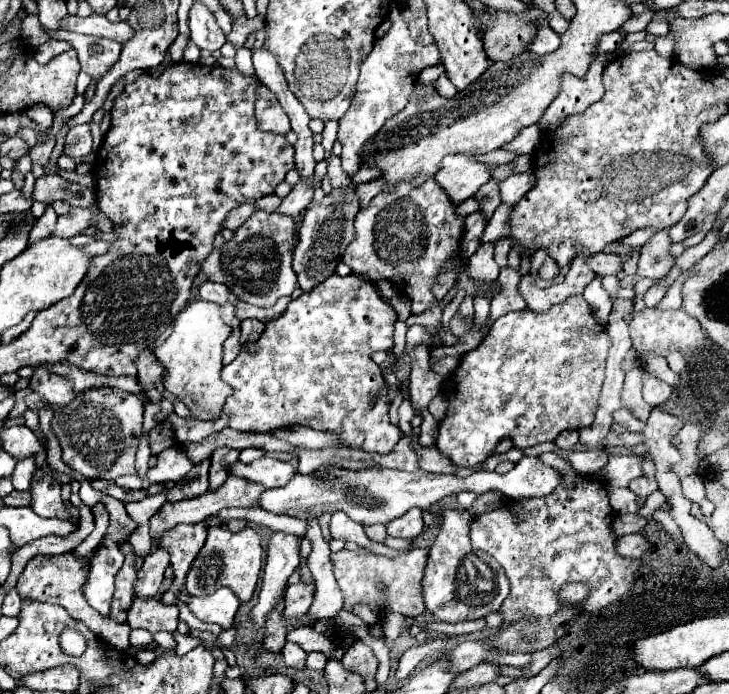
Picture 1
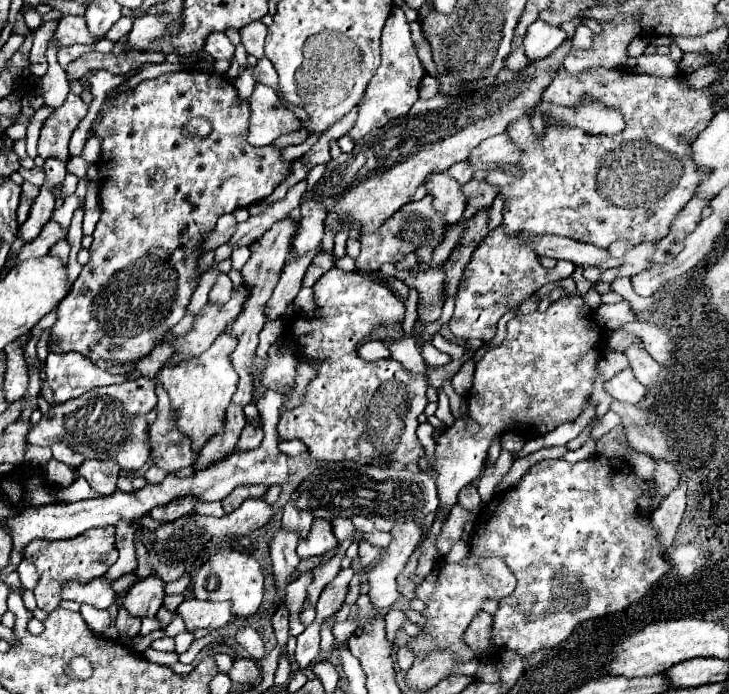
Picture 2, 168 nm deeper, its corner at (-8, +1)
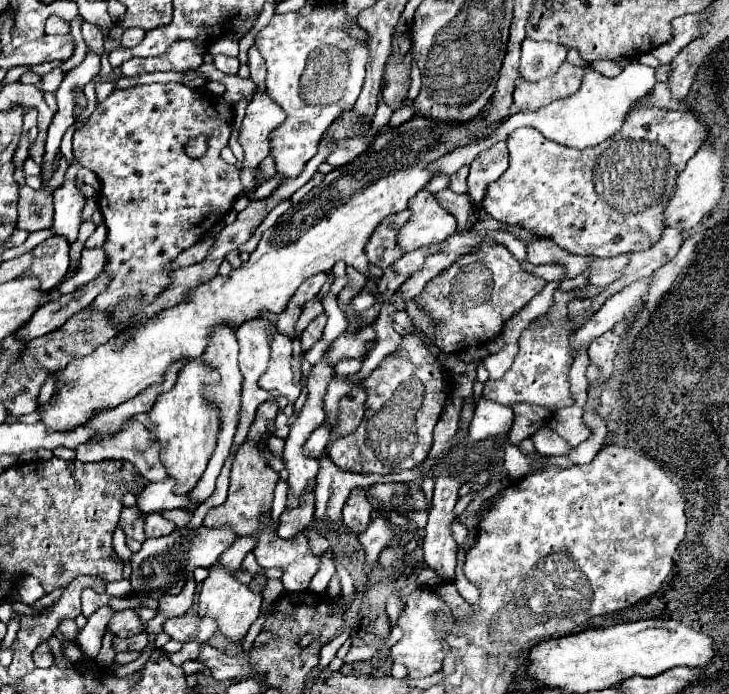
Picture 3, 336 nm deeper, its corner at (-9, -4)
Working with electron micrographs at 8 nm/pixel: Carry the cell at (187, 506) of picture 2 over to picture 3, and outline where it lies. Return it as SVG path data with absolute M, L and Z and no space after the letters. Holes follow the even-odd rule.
M150 513L146 515L146 525L144 525L144 533L146 537L162 537L162 535L170 535L170 531L174 531L176 525L168 519L164 519L158 513Z

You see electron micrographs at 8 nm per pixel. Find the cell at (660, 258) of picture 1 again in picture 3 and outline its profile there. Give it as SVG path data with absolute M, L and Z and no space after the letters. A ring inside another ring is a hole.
M616 255L616 257L594 257L590 267L582 273L590 285L606 287L612 281L616 281L622 273L622 269L628 263L628 255Z

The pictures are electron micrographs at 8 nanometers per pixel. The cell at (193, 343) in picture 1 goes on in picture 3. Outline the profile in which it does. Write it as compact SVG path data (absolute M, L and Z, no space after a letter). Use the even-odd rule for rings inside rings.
M200 359L188 361L186 367L178 373L178 381L174 389L160 395L148 413L152 421L150 435L160 445L160 459L168 477L176 481L174 485L176 495L184 495L192 491L192 487L202 477L202 471L206 469L206 463L216 447L216 433L220 427L218 409L206 403L200 395L202 385L216 381L218 381L218 371L206 367Z

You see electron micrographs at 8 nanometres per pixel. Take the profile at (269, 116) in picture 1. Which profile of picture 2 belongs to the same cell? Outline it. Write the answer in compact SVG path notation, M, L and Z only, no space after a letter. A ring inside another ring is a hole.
M257 84L251 94L251 120L249 144L267 146L283 134L299 130L301 122L289 112L273 92L273 88Z

